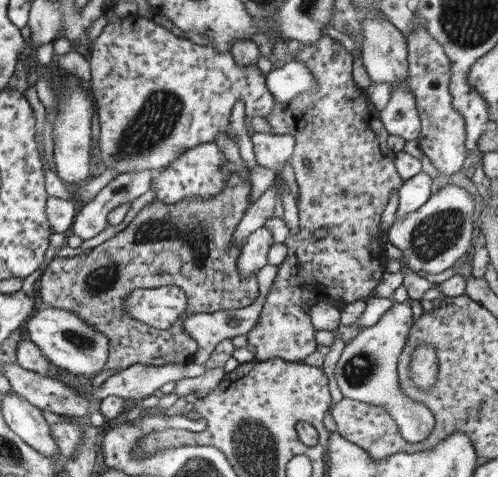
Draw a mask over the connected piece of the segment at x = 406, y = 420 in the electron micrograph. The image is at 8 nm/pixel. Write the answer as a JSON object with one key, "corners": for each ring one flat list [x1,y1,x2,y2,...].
{"corners":[[411,301,394,303,377,324,363,329,356,338,346,344,334,376,344,397,372,406,382,406,392,416,402,438,407,443,416,444,431,436,436,427,436,420,430,407,424,405,422,401,410,399,400,389,398,358,404,351,406,340,411,336,413,326]]}

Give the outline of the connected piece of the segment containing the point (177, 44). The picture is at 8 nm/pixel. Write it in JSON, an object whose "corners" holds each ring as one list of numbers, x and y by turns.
{"corners":[[115,18,111,20,100,35,93,40,92,52,86,58,91,66,92,88,93,94,97,100,98,120,100,123,100,135,98,144,100,154,104,166,106,168,114,168,118,174,132,171,141,171,144,169,163,169,171,162,174,162,186,150,194,148,196,145,214,141,218,132,228,131,230,128,230,115,232,108,238,100,242,100,245,104,245,113,249,117,261,116,266,118,268,114,272,114,274,106,276,106,276,98,266,87,266,75,263,74,256,63,250,65,238,65,236,59,232,57,230,51,217,51,210,45,200,45,192,43,184,37,174,35,165,27,159,26,152,21,152,18]]}

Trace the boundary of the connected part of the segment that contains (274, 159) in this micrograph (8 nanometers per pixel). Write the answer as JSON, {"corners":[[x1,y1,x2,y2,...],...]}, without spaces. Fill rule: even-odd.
{"corners":[[255,132,252,136,255,160,258,165,274,171,281,177,281,168,291,160,296,146,294,135]]}

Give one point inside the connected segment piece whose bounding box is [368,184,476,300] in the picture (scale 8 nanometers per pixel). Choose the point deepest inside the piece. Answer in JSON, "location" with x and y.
{"location":[432,238]}

